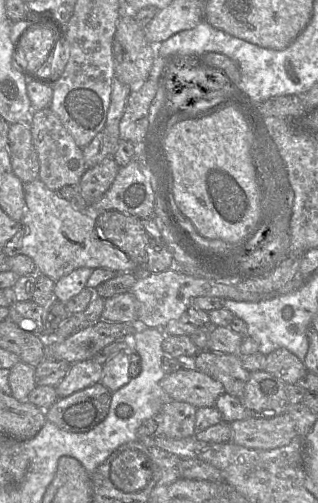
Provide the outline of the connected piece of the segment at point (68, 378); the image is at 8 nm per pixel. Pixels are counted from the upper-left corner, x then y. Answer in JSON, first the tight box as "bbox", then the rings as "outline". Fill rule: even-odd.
{"bbox":[56,359,103,398],"outline":[[[93,359],[83,360],[70,365],[65,377],[56,386],[59,398],[101,381],[103,365]]]}

